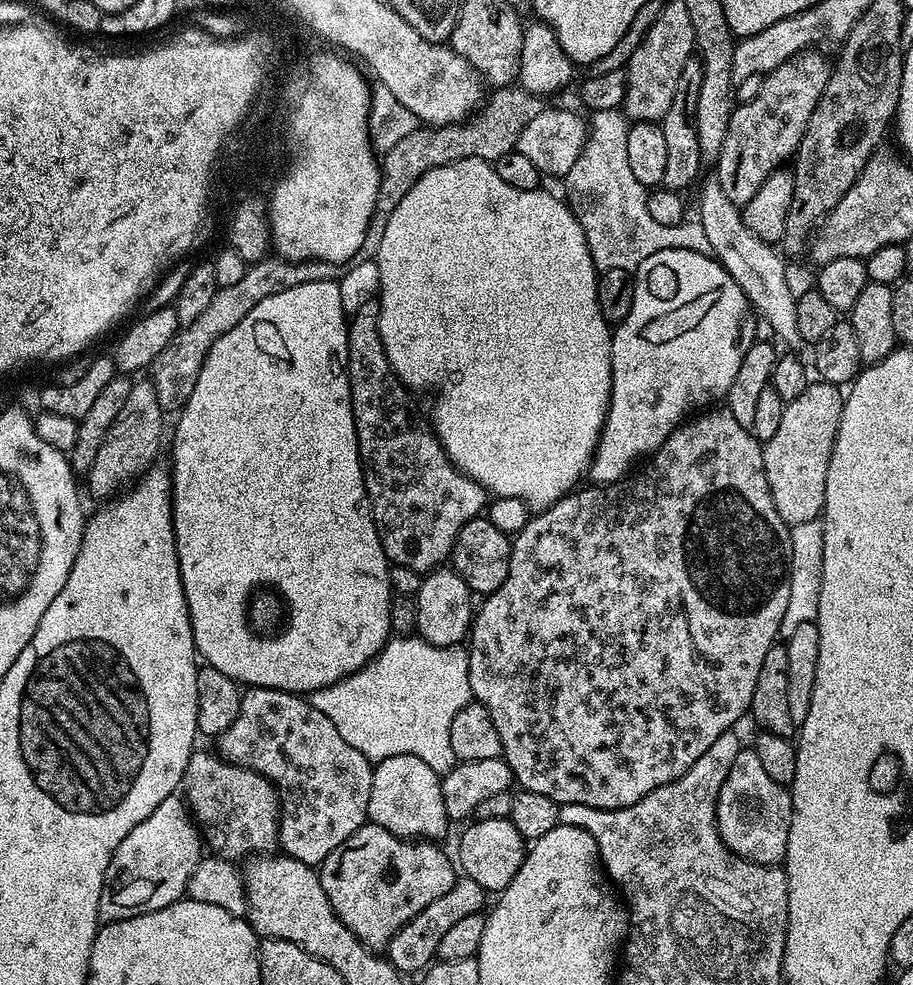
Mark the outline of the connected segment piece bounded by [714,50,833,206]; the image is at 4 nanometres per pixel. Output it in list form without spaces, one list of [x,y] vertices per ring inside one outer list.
[[[805,50],[796,56],[791,56],[782,66],[767,73],[762,79],[762,87],[758,94],[750,98],[745,104],[737,103],[729,118],[729,129],[726,130],[726,138],[722,144],[721,156],[714,165],[714,179],[722,186],[726,198],[737,206],[743,206],[758,194],[758,186],[770,178],[779,168],[785,167],[795,157],[796,151],[800,149],[802,138],[808,129],[810,114],[814,114],[814,106],[818,106],[818,98],[826,90],[826,82],[830,82],[833,61],[827,60],[820,50]]]

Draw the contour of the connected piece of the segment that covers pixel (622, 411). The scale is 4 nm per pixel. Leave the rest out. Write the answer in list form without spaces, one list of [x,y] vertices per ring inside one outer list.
[[[685,248],[658,250],[658,254],[650,254],[650,258],[646,258],[646,262],[637,266],[634,279],[636,285],[634,286],[634,302],[630,306],[630,314],[626,314],[626,318],[621,324],[615,325],[612,333],[612,393],[608,399],[608,416],[604,420],[604,429],[600,432],[600,441],[596,443],[596,452],[592,456],[590,469],[591,483],[596,486],[607,486],[625,479],[633,471],[632,463],[640,459],[643,461],[653,452],[657,452],[662,446],[662,442],[666,442],[670,433],[685,423],[686,418],[691,417],[697,410],[704,410],[715,405],[712,404],[715,400],[723,401],[728,395],[734,378],[738,375],[738,368],[742,366],[742,358],[746,354],[746,350],[750,350],[750,346],[756,340],[758,320],[754,315],[752,305],[749,304],[742,286],[738,286],[738,282],[734,282],[734,278],[730,278],[730,274],[722,267],[719,260],[712,256],[703,256]]]

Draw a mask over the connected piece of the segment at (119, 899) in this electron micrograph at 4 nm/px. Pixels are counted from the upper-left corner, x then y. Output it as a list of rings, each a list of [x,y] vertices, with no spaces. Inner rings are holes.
[[[173,794],[164,799],[114,850],[114,858],[110,858],[110,866],[104,875],[102,886],[102,898],[100,899],[101,921],[111,922],[114,920],[125,920],[131,916],[141,916],[154,910],[162,910],[174,902],[185,899],[188,890],[188,879],[194,874],[197,862],[202,859],[200,844],[202,848],[202,836],[196,833],[197,825],[188,811],[188,805],[184,803],[179,795]]]

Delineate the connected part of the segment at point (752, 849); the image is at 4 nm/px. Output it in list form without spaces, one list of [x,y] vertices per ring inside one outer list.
[[[741,750],[738,758],[734,758],[734,766],[730,766],[730,774],[726,774],[726,782],[722,782],[718,802],[716,803],[716,824],[720,832],[720,841],[734,855],[757,864],[776,866],[783,861],[786,846],[790,838],[790,822],[792,821],[792,794],[785,785],[774,782],[754,750]]]

